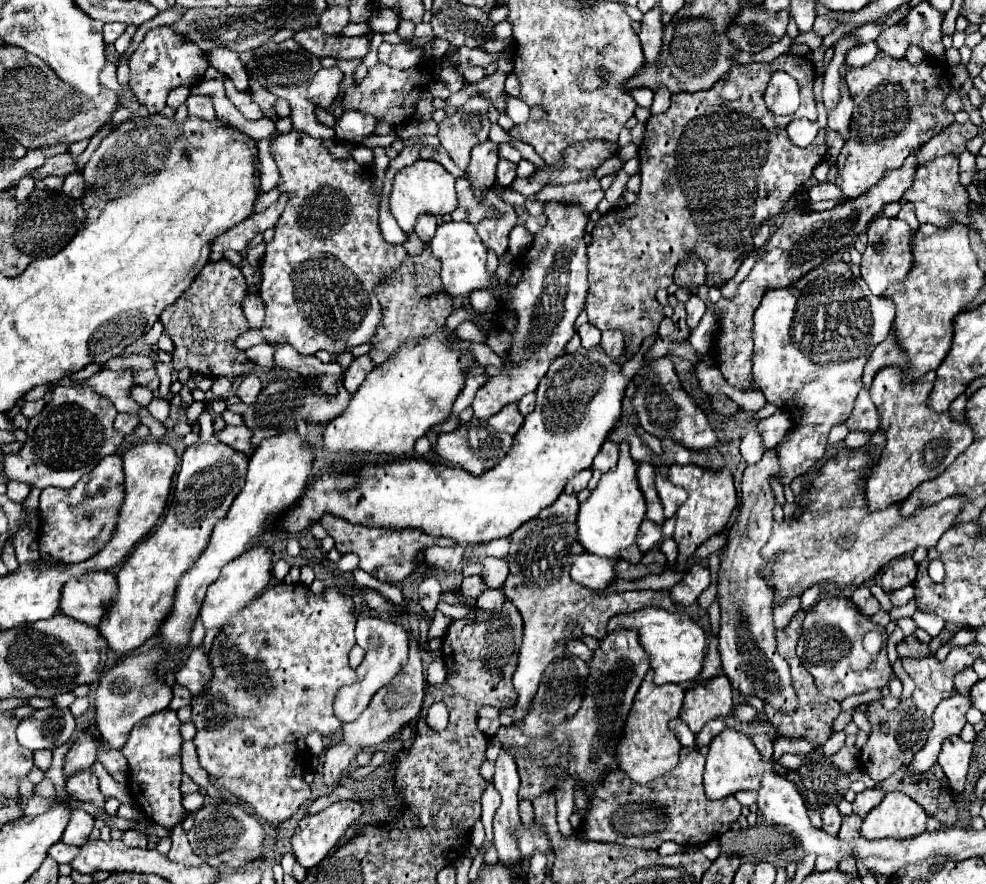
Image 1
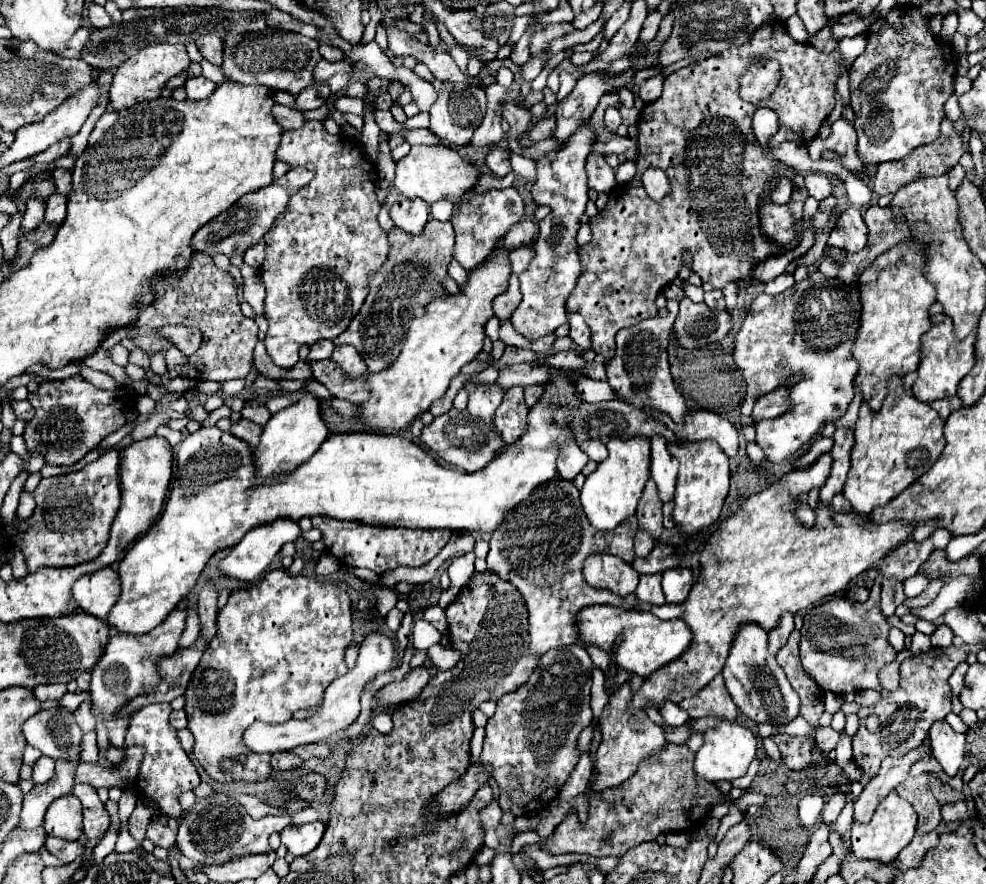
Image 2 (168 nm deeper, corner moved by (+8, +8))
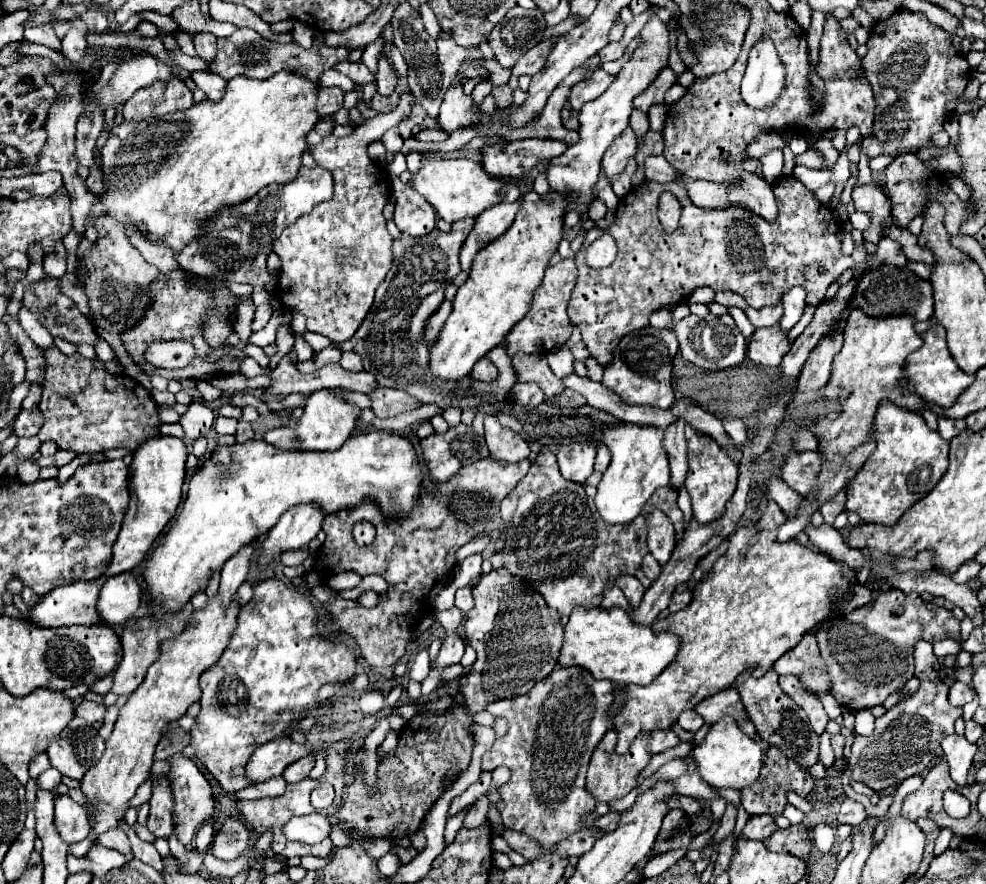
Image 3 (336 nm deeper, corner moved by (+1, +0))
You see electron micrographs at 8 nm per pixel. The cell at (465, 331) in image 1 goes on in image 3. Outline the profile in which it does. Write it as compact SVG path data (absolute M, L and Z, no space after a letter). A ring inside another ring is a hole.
M484 356L475 364L470 376L473 381L490 383L497 379L498 369Z

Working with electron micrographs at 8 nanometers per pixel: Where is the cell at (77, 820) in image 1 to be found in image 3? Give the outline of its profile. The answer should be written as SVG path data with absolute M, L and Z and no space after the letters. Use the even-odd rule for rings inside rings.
M56 795L56 815L54 823L60 831L60 837L66 843L82 841L90 831L88 813L82 805L78 805L70 795Z

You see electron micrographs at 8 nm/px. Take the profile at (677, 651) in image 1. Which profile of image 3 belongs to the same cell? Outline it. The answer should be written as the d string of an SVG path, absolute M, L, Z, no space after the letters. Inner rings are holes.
M596 607L572 609L566 631L564 645L558 657L560 667L582 667L592 673L596 679L608 679L622 685L650 685L676 657L680 647L680 637L672 633L654 635L648 627L634 625L628 613L620 607Z

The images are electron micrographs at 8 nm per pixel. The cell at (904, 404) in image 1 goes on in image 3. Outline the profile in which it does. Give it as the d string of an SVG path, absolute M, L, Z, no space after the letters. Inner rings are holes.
M884 401L872 423L876 451L846 485L846 509L860 515L864 523L896 525L916 501L926 497L948 469L948 441L930 431L922 415Z

